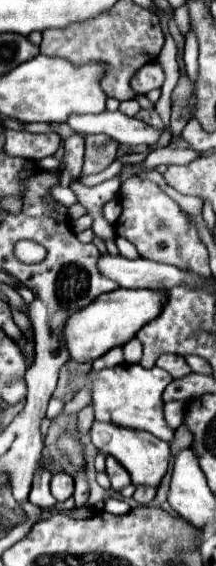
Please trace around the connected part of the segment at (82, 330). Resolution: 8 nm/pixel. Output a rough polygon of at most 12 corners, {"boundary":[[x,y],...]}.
{"boundary":[[114,289],[66,321],[70,359],[126,345],[166,289]]}

